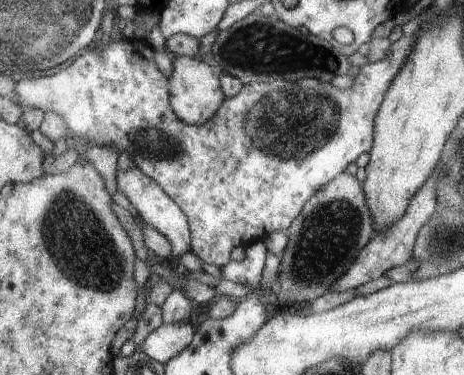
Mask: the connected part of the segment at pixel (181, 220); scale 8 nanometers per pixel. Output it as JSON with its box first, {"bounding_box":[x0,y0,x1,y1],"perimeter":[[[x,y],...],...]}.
{"bounding_box":[116,166,192,258],"perimeter":[[[136,166],[127,171],[117,170],[116,184],[117,189],[124,193],[131,204],[138,210],[142,222],[157,228],[170,239],[173,244],[172,257],[179,258],[182,254],[191,251],[192,235],[188,215],[157,180],[148,176],[140,167]]]}

